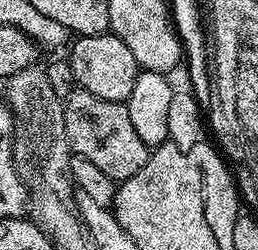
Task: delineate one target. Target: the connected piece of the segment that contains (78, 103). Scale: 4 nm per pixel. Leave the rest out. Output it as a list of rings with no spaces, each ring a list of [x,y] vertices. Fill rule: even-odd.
[[[75,89],[65,100],[64,129],[71,152],[79,159],[92,161],[100,173],[115,181],[140,173],[152,154],[151,148],[140,141],[140,136],[133,128],[125,102],[108,101],[81,89]]]

